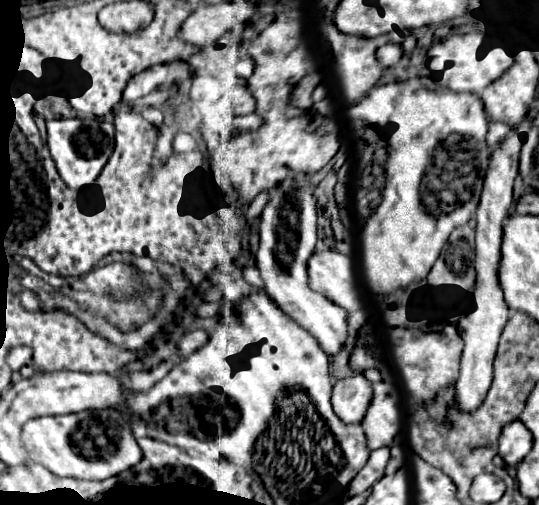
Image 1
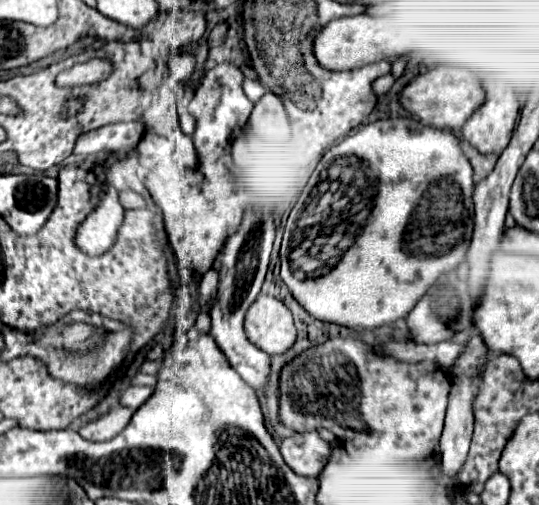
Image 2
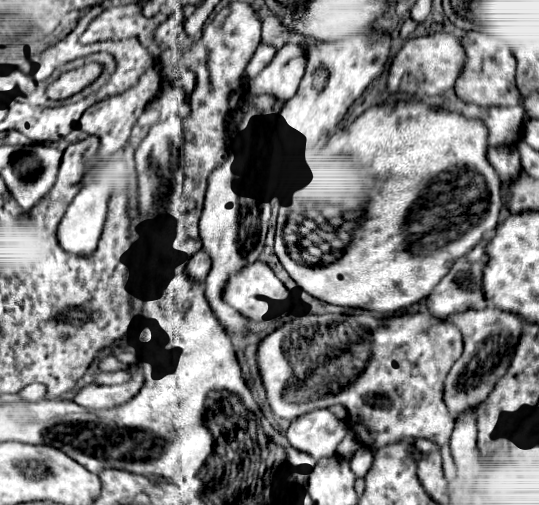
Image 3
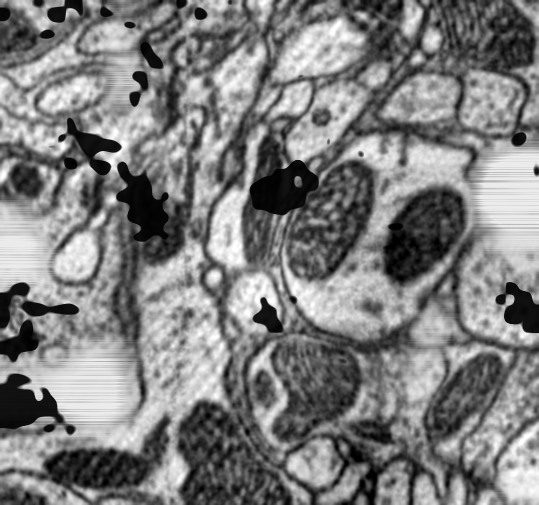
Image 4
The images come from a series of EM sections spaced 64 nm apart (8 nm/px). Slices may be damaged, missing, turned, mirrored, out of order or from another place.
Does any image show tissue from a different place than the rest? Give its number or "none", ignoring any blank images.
none

